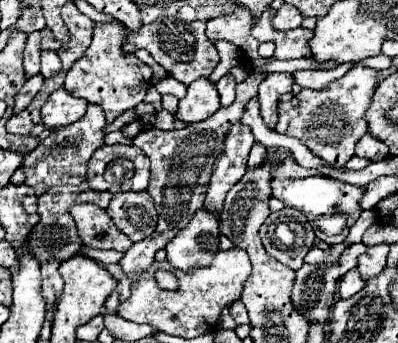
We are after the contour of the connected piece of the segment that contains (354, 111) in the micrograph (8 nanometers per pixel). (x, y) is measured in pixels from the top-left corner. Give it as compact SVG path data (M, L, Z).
M354 65L344 77L328 83L324 89L302 89L288 103L278 103L278 123L274 131L300 139L314 155L330 163L332 167L344 167L354 157L354 147L362 135L368 133L368 121L364 113L372 103L372 95L378 87L378 71Z

